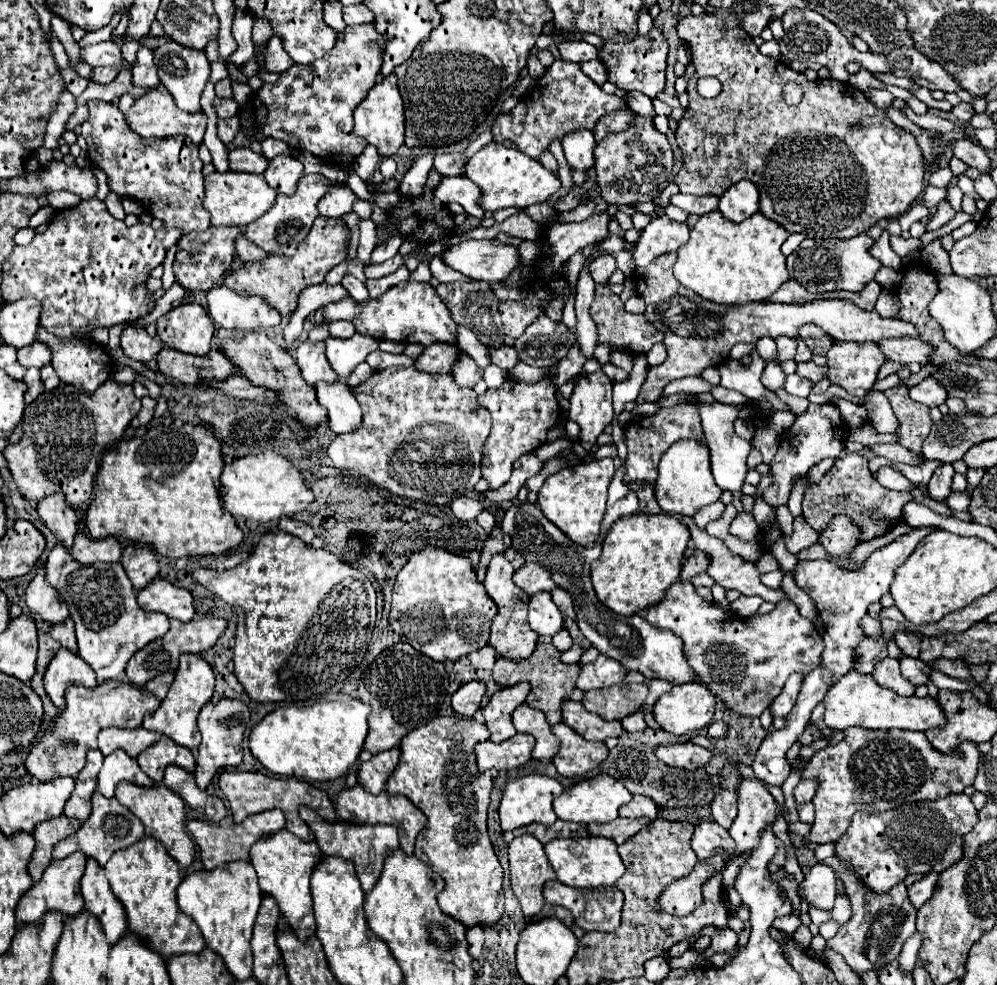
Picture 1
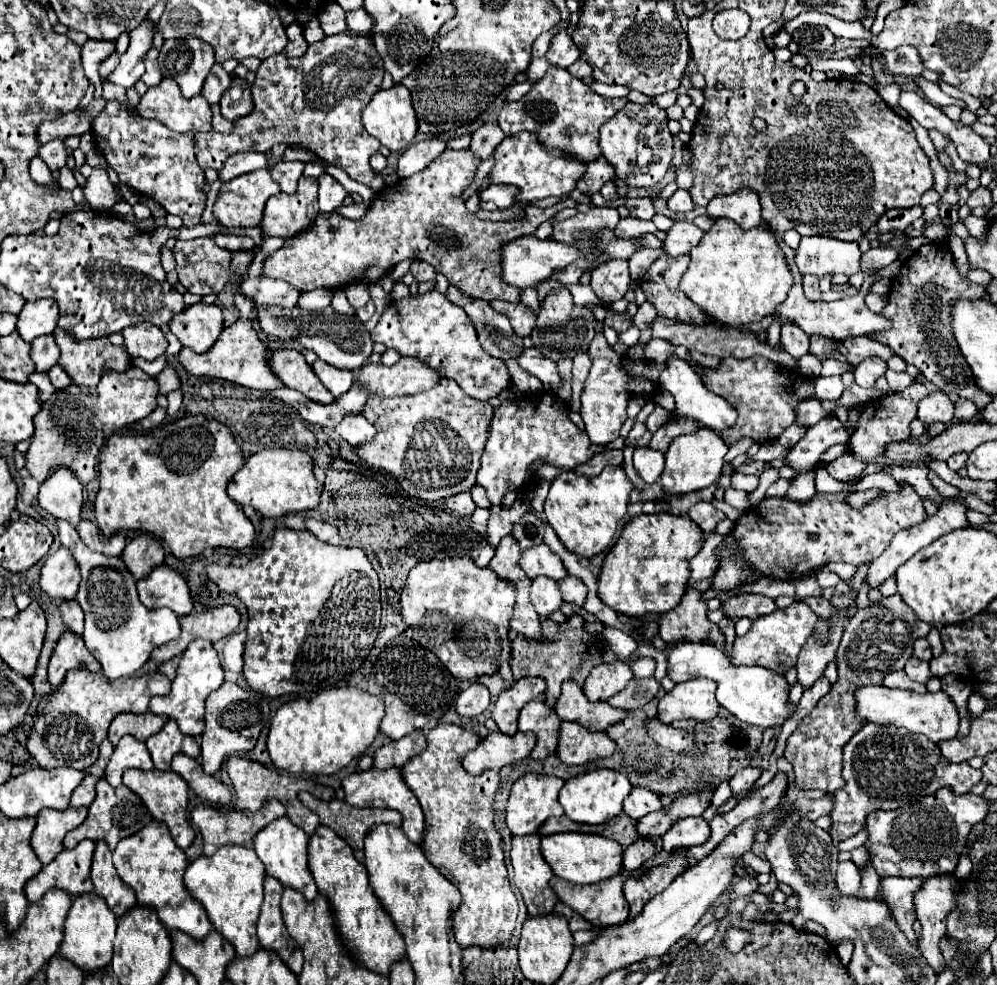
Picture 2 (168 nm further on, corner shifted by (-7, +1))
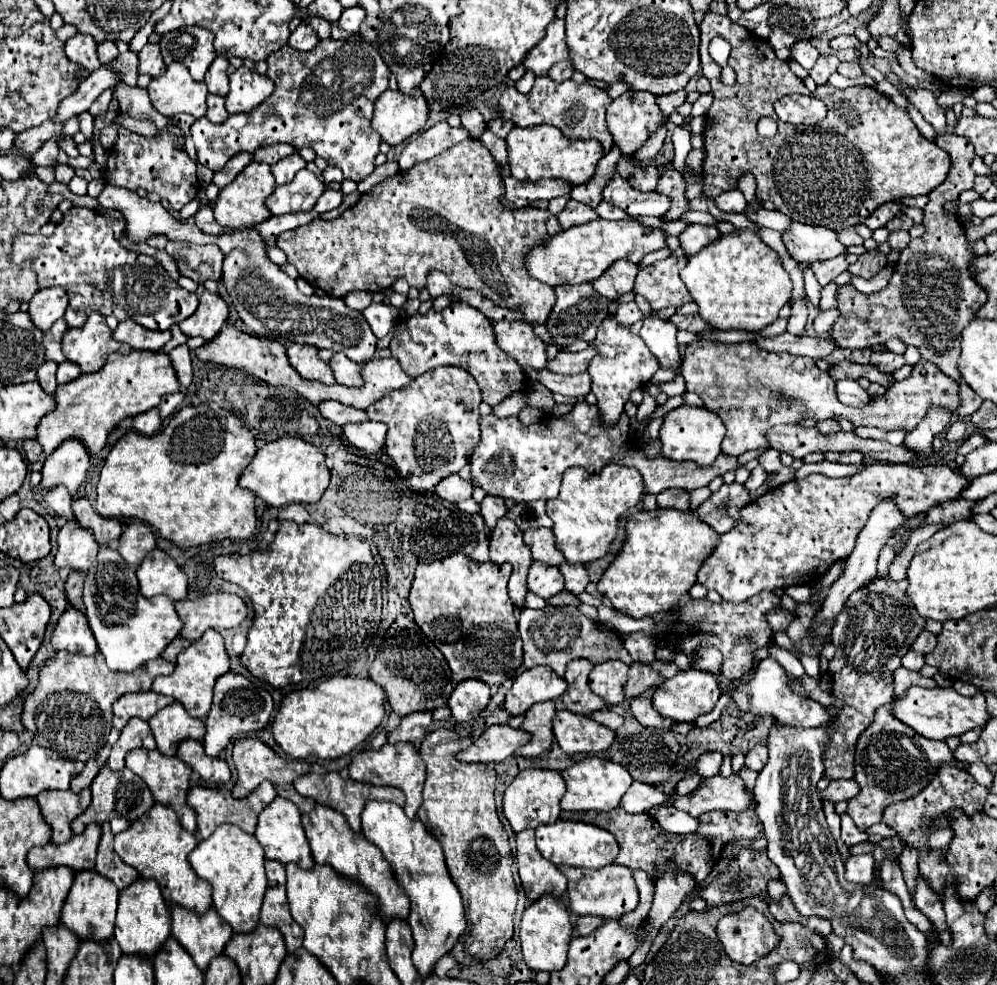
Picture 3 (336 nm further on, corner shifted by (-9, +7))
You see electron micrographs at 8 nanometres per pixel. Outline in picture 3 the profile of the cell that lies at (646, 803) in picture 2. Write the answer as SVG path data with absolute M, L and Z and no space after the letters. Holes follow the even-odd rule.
M634 781L630 785L630 789L626 791L626 795L622 797L622 803L620 805L622 805L622 809L626 813L646 813L652 807L662 805L664 801L666 801L666 795L662 791L658 791L652 785Z

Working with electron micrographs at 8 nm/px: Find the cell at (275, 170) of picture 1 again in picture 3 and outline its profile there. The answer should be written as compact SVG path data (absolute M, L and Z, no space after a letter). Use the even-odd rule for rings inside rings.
M296 153L296 155L290 155L278 163L272 165L272 175L276 179L278 185L286 185L294 179L294 175L306 167L306 161Z

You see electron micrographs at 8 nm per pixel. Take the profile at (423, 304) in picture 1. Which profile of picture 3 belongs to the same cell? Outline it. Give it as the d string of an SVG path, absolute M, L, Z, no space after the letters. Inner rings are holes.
M450 305L444 311L430 309L428 315L414 315L402 319L390 343L392 357L400 363L402 371L410 377L418 377L440 365L456 365L468 369L468 373L478 381L482 389L482 399L488 405L498 405L512 393L524 393L524 371L522 367L496 345L492 323L470 309L468 305Z

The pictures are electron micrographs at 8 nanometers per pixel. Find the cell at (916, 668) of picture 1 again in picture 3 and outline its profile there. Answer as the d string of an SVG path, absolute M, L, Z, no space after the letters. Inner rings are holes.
M908 651L902 657L902 667L910 669L910 671L920 671L924 667L924 655L922 653L916 653L916 651Z

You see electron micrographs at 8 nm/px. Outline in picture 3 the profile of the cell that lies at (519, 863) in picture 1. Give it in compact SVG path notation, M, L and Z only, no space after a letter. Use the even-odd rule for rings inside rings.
M534 829L516 833L516 859L520 881L530 901L536 901L544 893L560 897L566 891L566 877L562 875L562 871L548 859L544 859L536 849Z

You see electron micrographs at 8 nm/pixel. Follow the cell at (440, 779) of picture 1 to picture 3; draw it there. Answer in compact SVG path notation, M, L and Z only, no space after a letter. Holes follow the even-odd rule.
M436 729L420 747L428 771L418 819L426 823L442 843L450 877L464 899L468 927L460 937L460 945L454 945L450 951L462 967L502 953L504 943L514 935L512 917L518 901L512 879L512 851L494 805L496 771L492 765L468 765L454 757L456 751L466 749L470 743L468 737L460 737L456 731Z

